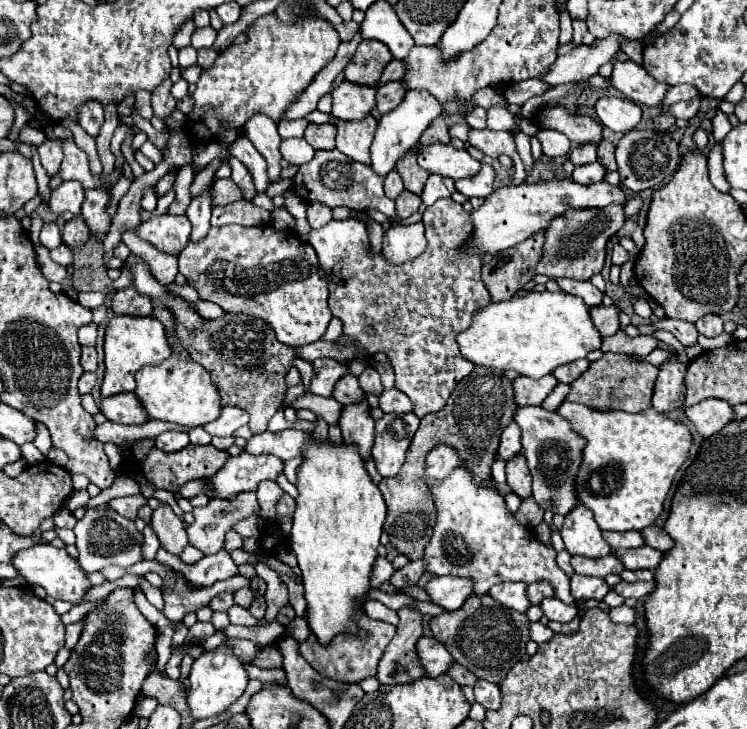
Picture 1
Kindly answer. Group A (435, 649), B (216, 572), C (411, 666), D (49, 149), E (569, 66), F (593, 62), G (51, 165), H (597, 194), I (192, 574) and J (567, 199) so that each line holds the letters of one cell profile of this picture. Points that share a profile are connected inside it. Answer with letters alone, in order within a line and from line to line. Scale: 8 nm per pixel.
A
B I
C
D G
E F
H J

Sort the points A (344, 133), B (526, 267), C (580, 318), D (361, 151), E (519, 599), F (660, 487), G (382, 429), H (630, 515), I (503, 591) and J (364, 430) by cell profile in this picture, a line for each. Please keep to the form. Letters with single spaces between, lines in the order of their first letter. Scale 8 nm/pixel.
A D
B
C
E I
F H
G
J

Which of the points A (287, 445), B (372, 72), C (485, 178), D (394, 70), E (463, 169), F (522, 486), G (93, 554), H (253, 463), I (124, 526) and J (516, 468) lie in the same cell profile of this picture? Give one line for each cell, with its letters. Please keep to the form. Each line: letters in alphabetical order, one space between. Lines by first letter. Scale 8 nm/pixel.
A
B
C
D
E
F J
G I
H

